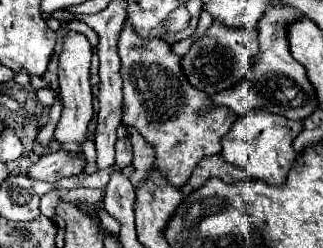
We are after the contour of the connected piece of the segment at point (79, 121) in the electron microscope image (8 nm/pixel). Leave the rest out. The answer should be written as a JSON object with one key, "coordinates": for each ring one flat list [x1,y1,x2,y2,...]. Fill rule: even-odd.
{"coordinates":[[70,33,64,41,64,51,60,53,60,99,62,99,62,117,56,125,54,139,60,143,60,149,66,151,70,157,80,159,82,145,86,141,88,123,94,115,92,109,92,85,90,85,90,57,92,47,82,33]]}

